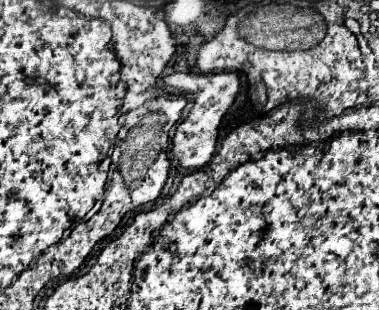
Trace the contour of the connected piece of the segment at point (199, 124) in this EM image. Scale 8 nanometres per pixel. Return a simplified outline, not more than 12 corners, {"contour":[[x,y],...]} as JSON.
{"contour":[[236,72],[170,74],[164,86],[194,94],[170,160],[184,170],[210,162],[218,124],[232,106]]}

